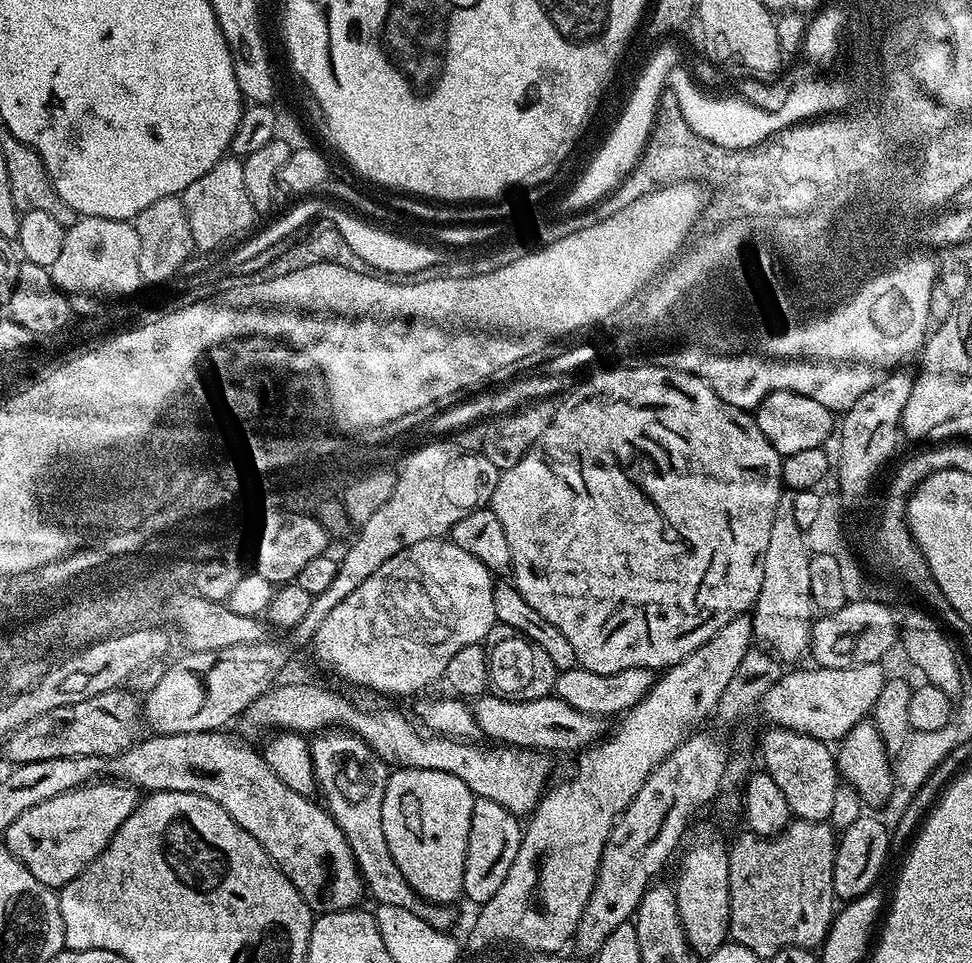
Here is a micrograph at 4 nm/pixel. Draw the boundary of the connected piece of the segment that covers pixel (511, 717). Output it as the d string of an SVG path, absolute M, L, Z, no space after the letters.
M485 694L471 701L472 716L477 729L500 746L535 750L545 754L552 752L579 753L597 743L605 735L605 721L599 716L582 714L572 706L566 706L556 695L533 700L507 700L505 696Z

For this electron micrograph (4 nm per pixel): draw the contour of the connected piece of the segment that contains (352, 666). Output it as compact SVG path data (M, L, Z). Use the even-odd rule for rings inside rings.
M451 539L423 540L382 562L350 598L338 602L330 615L315 625L312 652L322 667L337 672L342 679L360 688L381 692L384 696L412 696L430 687L435 680L439 681L450 658L454 658L462 646L480 644L497 623L494 573Z

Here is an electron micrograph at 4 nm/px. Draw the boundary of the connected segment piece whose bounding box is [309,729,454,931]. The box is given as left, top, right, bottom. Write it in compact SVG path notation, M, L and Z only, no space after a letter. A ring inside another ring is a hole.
M345 729L317 733L309 745L319 795L322 794L325 808L347 838L369 897L372 896L377 905L401 907L435 929L449 931L454 922L454 910L449 905L432 904L422 899L406 882L390 854L382 827L382 799L390 775L387 764L378 759L360 736Z

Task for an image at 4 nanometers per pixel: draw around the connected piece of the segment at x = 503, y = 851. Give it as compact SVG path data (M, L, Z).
M481 800L474 802L474 810L470 814L470 836L468 838L468 849L466 850L466 866L464 867L464 890L463 899L469 900L473 906L479 906L490 902L502 882L506 882L506 874L510 874L510 866L514 866L514 858L518 858L518 846L522 835L522 824L519 824L517 813L506 810L498 802L493 800Z

